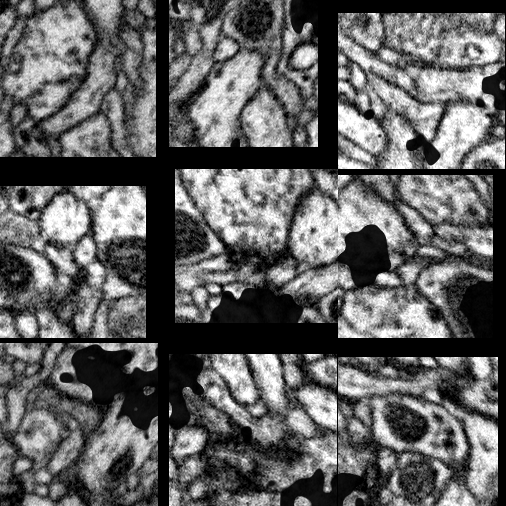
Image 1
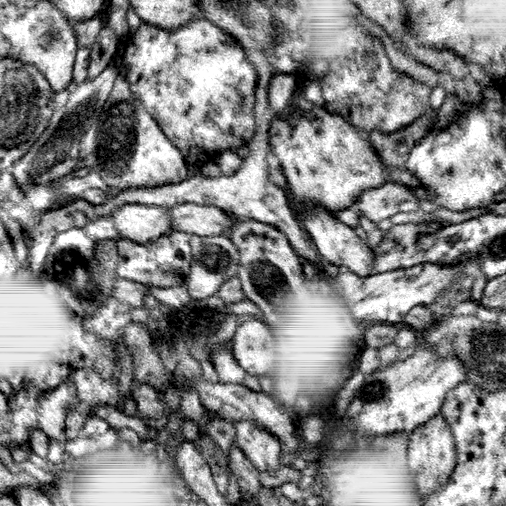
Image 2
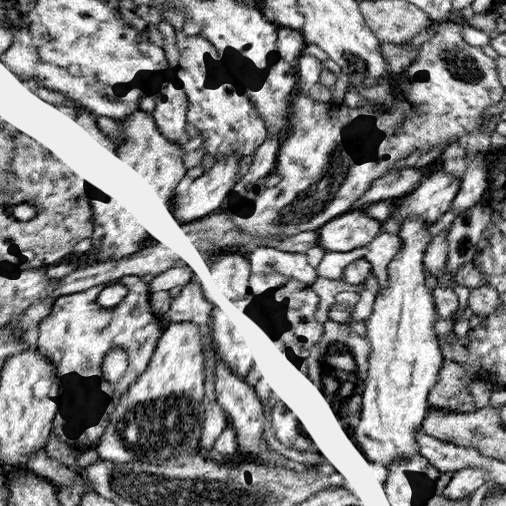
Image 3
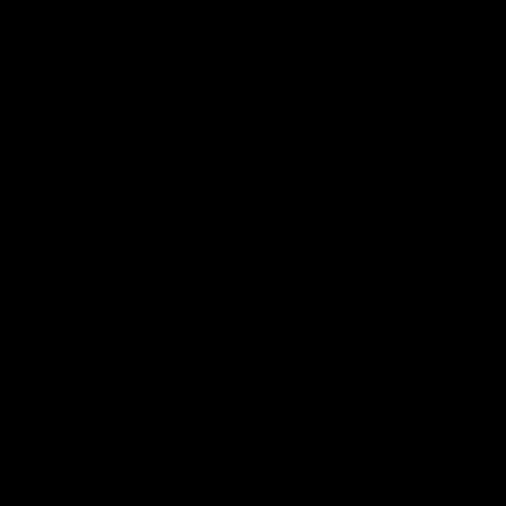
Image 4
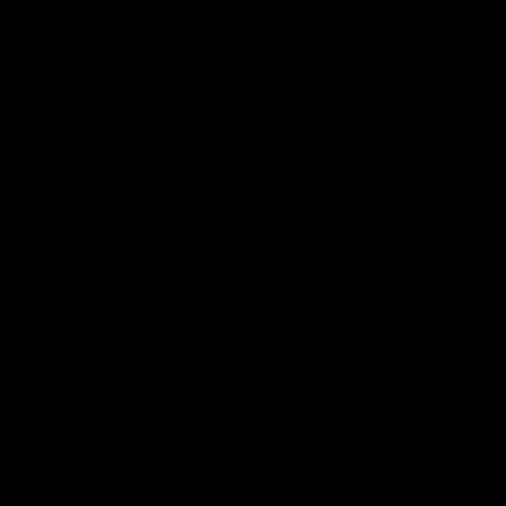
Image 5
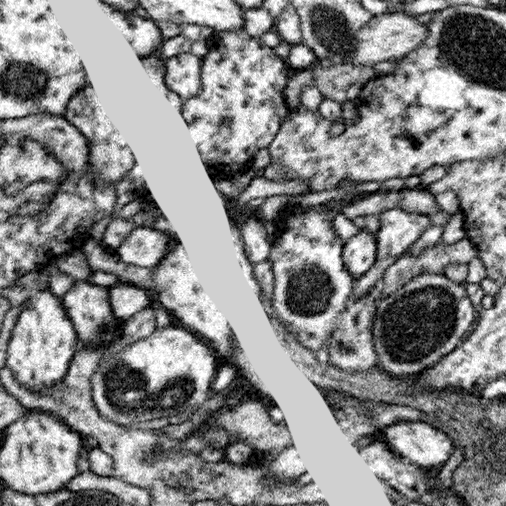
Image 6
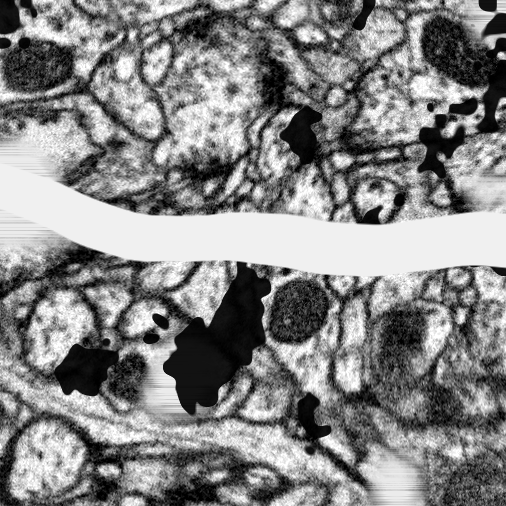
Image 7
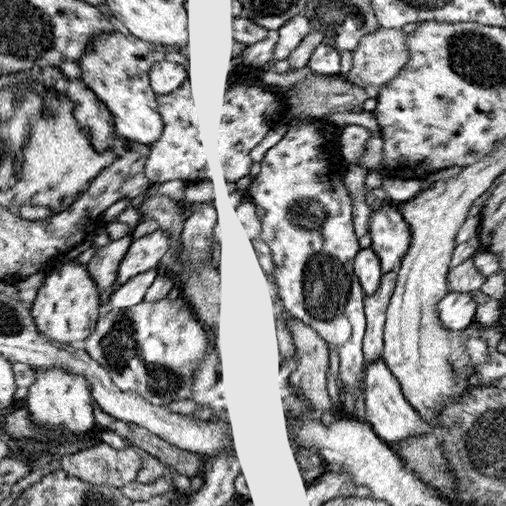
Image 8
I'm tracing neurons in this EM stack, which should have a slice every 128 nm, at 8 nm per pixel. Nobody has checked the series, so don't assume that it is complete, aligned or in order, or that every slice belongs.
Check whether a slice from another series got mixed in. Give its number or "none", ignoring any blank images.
none

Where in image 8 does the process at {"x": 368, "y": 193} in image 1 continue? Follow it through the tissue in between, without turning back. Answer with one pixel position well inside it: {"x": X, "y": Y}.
{"x": 120, "y": 79}

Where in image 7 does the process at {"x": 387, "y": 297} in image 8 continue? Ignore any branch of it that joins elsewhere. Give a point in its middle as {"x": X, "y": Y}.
{"x": 349, "y": 366}

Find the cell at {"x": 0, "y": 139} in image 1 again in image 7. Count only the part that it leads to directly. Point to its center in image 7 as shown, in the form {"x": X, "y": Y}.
{"x": 156, "y": 63}

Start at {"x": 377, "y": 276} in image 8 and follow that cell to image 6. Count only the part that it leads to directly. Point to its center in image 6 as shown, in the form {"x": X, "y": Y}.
{"x": 360, "y": 253}

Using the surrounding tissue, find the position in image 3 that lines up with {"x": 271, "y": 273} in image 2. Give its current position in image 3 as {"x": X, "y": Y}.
{"x": 269, "y": 226}

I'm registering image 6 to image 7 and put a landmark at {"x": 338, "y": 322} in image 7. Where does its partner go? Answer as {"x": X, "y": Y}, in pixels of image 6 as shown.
{"x": 353, "y": 306}

